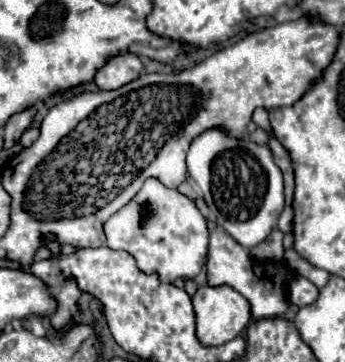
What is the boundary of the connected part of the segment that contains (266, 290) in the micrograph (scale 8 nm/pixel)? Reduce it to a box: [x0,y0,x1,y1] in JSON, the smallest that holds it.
[207,218,289,318]

